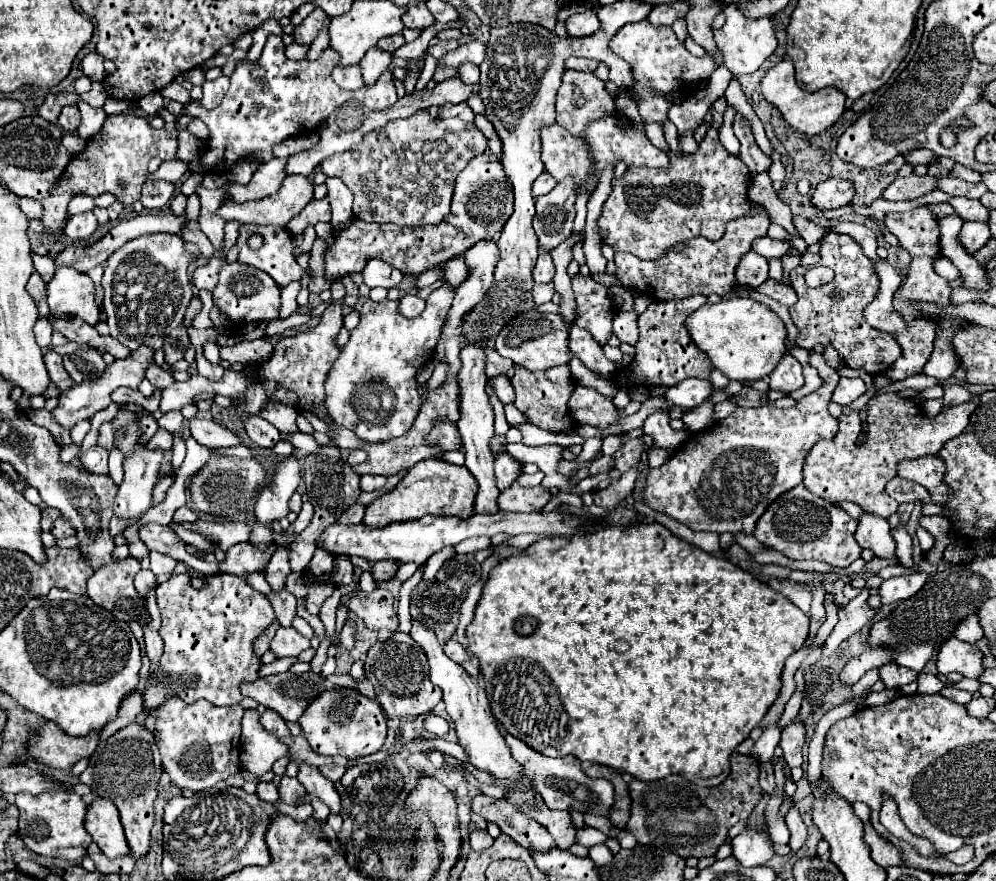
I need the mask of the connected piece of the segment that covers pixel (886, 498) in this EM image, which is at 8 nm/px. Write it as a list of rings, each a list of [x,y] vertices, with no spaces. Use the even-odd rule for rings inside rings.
[[[895,392],[871,398],[867,403],[868,434],[865,446],[855,444],[855,438],[857,438],[857,410],[853,410],[851,414],[839,416],[839,430],[837,430],[835,438],[817,442],[811,448],[811,452],[807,454],[807,462],[803,462],[803,484],[807,486],[809,492],[823,498],[825,502],[831,502],[831,504],[845,502],[845,500],[855,502],[865,512],[885,518],[885,516],[893,514],[899,508],[899,504],[885,492],[885,484],[897,474],[897,462],[905,460],[905,458],[921,458],[921,456],[927,456],[927,454],[937,454],[947,440],[955,438],[957,434],[961,434],[967,428],[969,416],[971,416],[971,412],[975,410],[977,404],[979,404],[979,396],[971,396],[971,402],[963,402],[955,408],[947,408],[941,414],[937,414],[935,420],[929,420],[923,414],[923,410],[919,410],[919,406],[915,406],[913,400],[911,402],[903,400]]]

